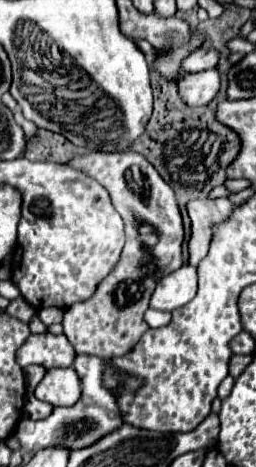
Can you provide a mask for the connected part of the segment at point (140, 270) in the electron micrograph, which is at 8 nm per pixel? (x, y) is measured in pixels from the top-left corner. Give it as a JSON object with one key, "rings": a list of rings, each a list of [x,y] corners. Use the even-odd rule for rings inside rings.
{"rings":[[[136,151],[124,153],[86,153],[70,161],[76,169],[94,177],[102,183],[110,197],[114,209],[122,215],[126,223],[126,245],[116,269],[100,283],[92,299],[76,303],[64,311],[64,335],[76,349],[76,353],[96,355],[100,359],[112,359],[128,353],[134,343],[148,331],[144,323],[144,311],[148,309],[150,293],[154,291],[160,277],[182,267],[182,241],[184,223],[170,185],[158,175],[158,171]],[[128,173],[140,173],[144,185],[148,185],[148,197],[140,189],[134,189],[126,179]]]}

